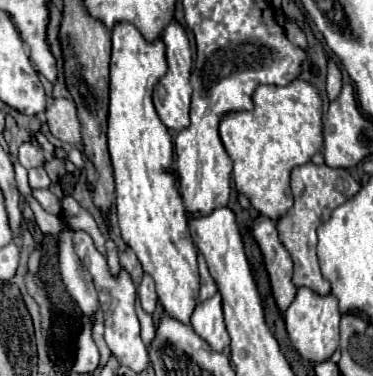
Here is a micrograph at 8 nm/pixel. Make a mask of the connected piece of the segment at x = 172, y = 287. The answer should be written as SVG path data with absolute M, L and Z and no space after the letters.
M119 23L113 29L113 55L111 55L111 97L109 97L109 153L113 163L113 177L115 177L115 207L117 219L123 241L135 251L137 259L143 265L143 271L153 277L155 291L163 311L189 325L189 319L199 305L199 271L197 271L197 247L191 241L187 229L187 215L185 205L181 201L179 189L175 185L175 177L165 173L173 165L173 139L159 119L151 95L157 81L167 73L165 61L165 45L163 41L147 43L135 25Z

